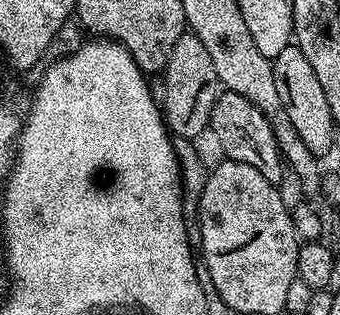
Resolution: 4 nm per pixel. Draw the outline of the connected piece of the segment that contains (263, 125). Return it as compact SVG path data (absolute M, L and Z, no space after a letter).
M228 90L222 91L213 104L209 128L217 135L217 144L225 151L224 155L228 159L243 162L247 166L255 166L255 170L259 170L259 174L263 174L267 182L275 185L282 183L283 161L277 139L271 130L271 122L267 122L265 115L255 106L251 106L247 98Z

